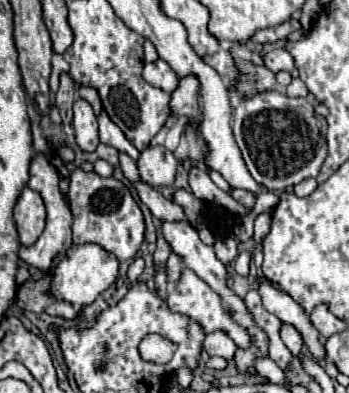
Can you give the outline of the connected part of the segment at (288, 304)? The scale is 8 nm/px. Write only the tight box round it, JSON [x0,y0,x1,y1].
[258,279,326,359]

